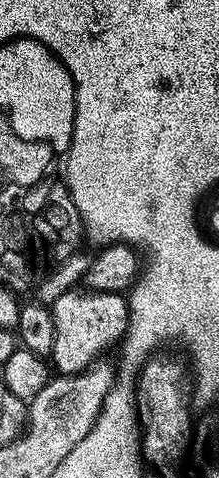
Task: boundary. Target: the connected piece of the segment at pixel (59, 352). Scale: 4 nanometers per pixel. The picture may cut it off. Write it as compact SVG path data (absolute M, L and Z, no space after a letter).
M76 289L61 293L55 303L50 304L53 313L53 349L49 359L59 375L75 375L90 367L100 358L102 351L113 346L127 335L129 303L122 294L105 291Z

